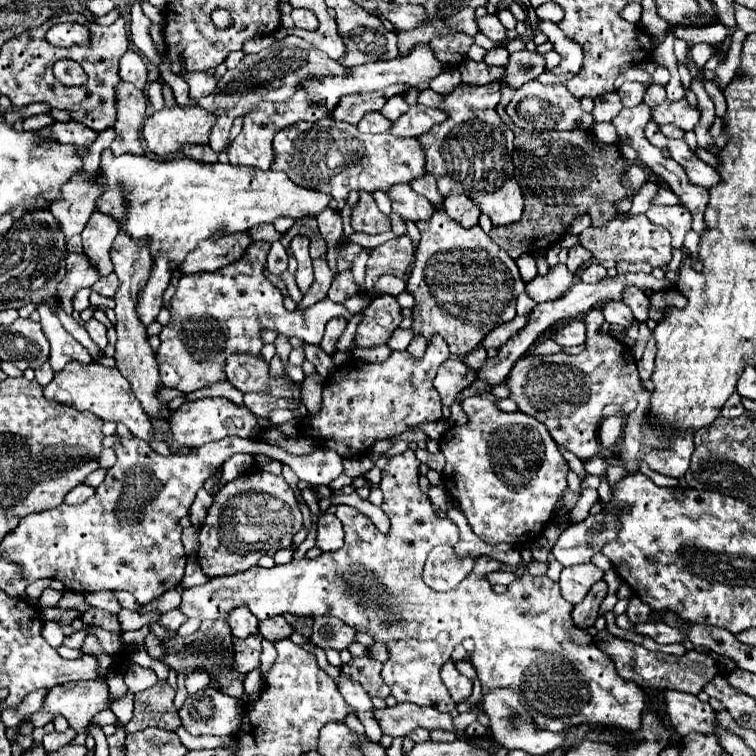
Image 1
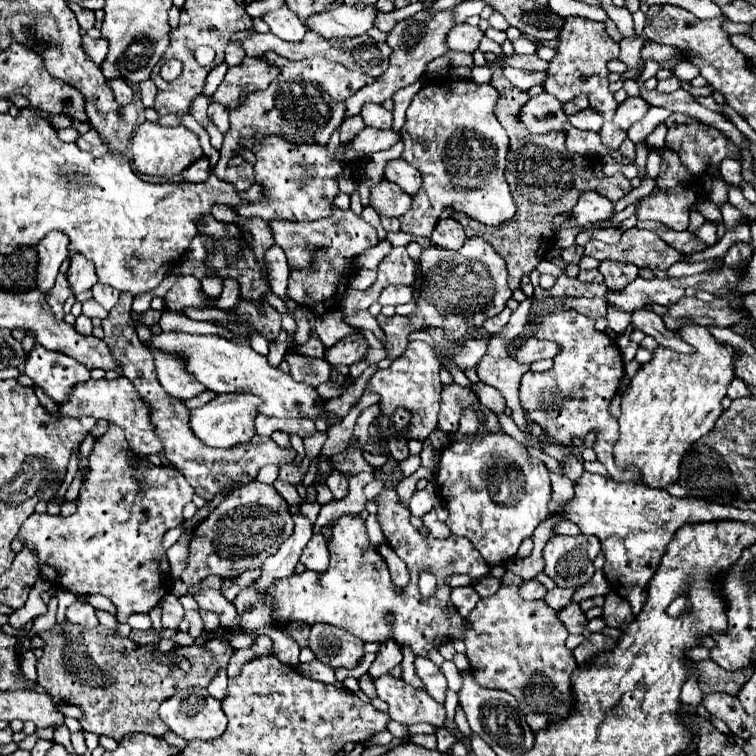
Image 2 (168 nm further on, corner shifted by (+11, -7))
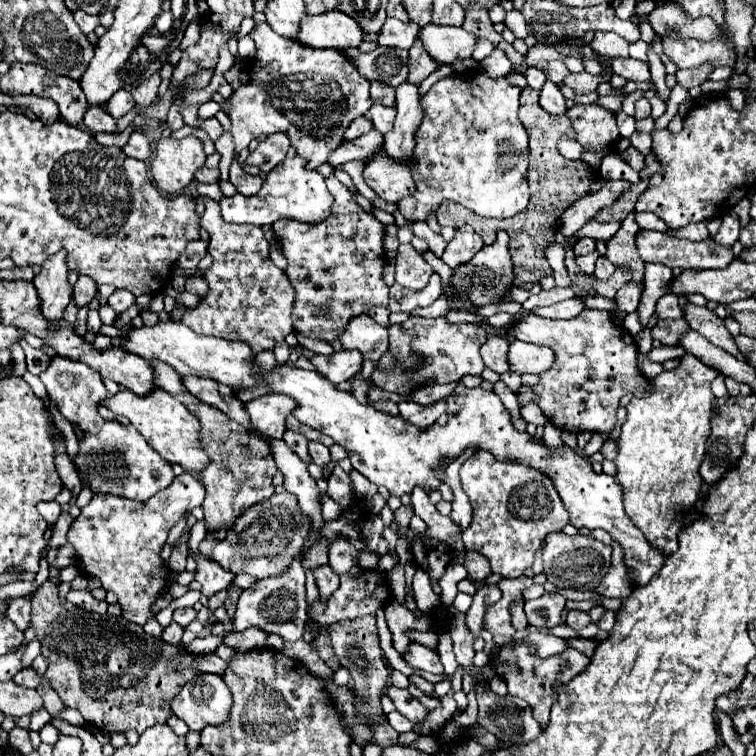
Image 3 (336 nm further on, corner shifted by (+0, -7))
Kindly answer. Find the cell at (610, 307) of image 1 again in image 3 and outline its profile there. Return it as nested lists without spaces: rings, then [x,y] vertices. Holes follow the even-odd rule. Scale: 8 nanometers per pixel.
[[[571,298],[571,300],[563,300],[547,308],[535,308],[533,312],[543,318],[575,318],[583,312],[583,302],[579,298]]]

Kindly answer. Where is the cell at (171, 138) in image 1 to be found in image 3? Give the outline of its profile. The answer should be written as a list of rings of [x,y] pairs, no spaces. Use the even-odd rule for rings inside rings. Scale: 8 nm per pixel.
[[[197,136],[181,140],[159,138],[155,140],[155,154],[151,158],[151,174],[159,190],[165,194],[181,192],[205,164],[207,154]]]

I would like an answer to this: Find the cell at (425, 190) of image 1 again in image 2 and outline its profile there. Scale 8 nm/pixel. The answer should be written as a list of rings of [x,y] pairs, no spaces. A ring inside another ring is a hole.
[[[396,158],[396,160],[390,160],[384,168],[384,178],[398,184],[404,192],[408,194],[416,194],[420,184],[422,184],[422,178],[420,178],[420,172],[410,166],[408,162],[404,162],[402,158]]]

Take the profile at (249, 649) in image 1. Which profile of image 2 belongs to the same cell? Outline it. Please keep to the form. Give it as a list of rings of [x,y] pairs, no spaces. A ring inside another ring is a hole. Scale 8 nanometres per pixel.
[[[56,624],[52,630],[40,632],[38,634],[46,644],[44,644],[44,654],[38,660],[38,684],[44,686],[52,696],[64,700],[66,704],[78,706],[82,710],[82,718],[78,720],[86,732],[94,734],[106,734],[116,740],[122,740],[130,732],[146,732],[152,736],[164,736],[168,726],[160,720],[158,716],[158,706],[172,696],[172,692],[178,692],[180,688],[190,688],[190,686],[200,686],[206,688],[214,674],[220,668],[228,666],[228,660],[234,652],[234,648],[220,638],[210,638],[208,642],[200,646],[180,646],[172,652],[158,652],[156,644],[146,644],[140,646],[130,638],[120,638],[114,636],[114,630],[108,630],[106,626],[96,626],[96,628],[82,628],[74,624]],[[186,658],[190,662],[190,672],[184,672],[180,668],[180,660]]]

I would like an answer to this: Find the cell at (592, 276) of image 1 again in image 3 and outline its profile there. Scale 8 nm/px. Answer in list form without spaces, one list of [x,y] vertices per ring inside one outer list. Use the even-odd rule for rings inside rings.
[[[601,256],[599,260],[597,260],[597,264],[595,264],[595,272],[593,272],[593,276],[595,278],[599,278],[599,280],[607,280],[607,278],[611,278],[611,274],[615,272],[615,268],[613,268],[613,264],[605,258],[605,256]]]

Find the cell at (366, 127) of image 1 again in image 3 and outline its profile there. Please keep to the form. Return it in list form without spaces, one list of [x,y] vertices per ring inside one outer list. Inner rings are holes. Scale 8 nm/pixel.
[[[361,116],[361,118],[355,118],[349,128],[345,130],[345,140],[353,140],[353,138],[359,138],[361,134],[367,134],[369,130],[373,128],[371,120],[367,116]]]

